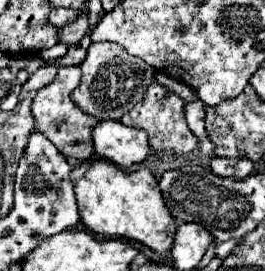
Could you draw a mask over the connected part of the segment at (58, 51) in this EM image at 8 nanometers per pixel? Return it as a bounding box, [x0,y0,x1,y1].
[39,42,68,60]

